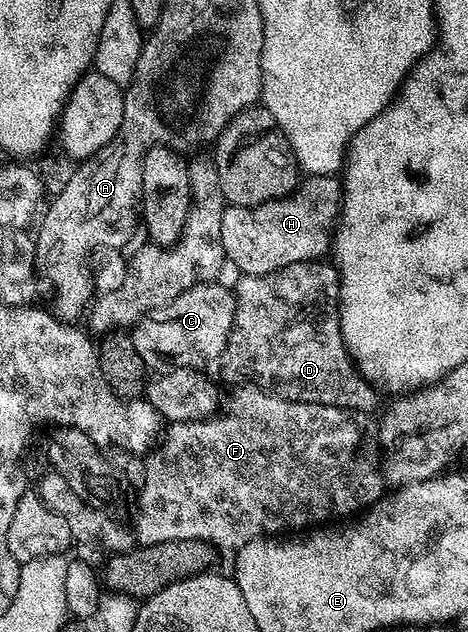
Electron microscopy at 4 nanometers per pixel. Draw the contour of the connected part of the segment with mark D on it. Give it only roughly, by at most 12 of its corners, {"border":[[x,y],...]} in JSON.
{"border":[[326,260],[243,274],[222,378],[347,412],[346,351]]}

